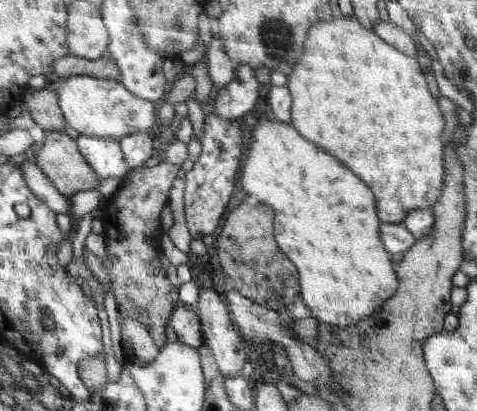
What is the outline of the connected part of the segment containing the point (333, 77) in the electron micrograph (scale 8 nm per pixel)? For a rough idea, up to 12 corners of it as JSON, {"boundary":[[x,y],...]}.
{"boundary":[[355,16],[309,30],[291,125],[380,222],[432,208],[445,118],[414,57]]}

